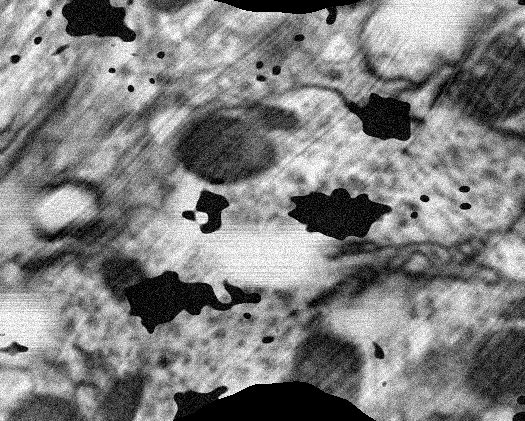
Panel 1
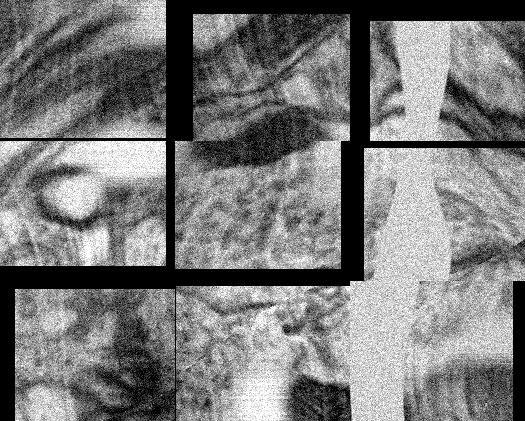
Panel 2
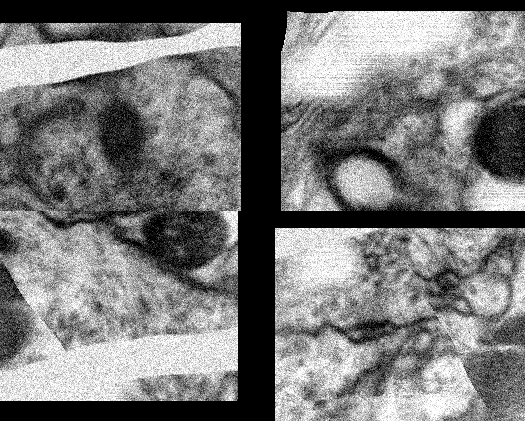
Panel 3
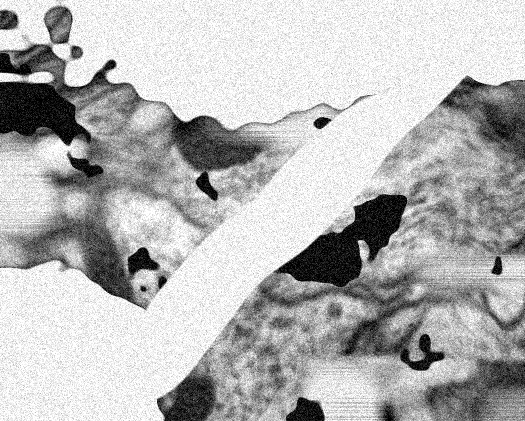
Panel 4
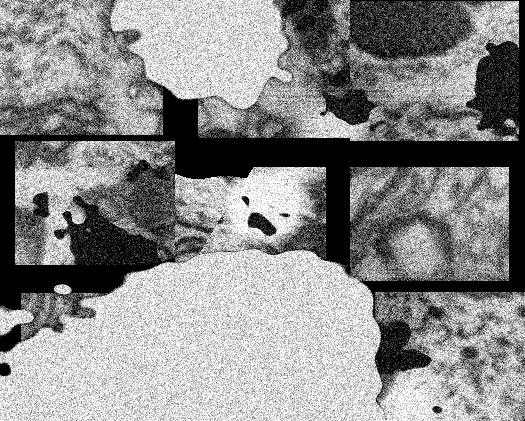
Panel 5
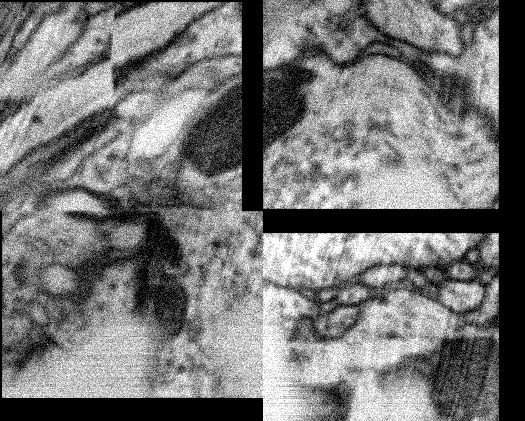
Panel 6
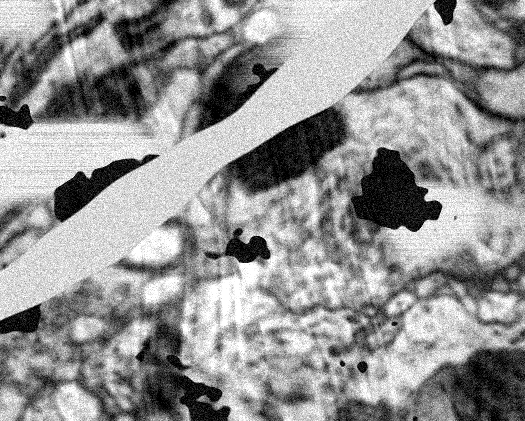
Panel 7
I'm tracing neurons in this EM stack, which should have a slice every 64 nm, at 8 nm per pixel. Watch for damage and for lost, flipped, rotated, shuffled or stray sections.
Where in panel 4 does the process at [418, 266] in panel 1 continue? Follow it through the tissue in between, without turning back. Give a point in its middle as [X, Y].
[417, 290]

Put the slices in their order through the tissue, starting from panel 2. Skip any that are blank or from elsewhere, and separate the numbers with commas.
2, 7, 6, 4, 5, 3, 1

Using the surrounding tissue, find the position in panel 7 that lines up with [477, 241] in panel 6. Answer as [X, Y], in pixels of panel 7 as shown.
[515, 253]

